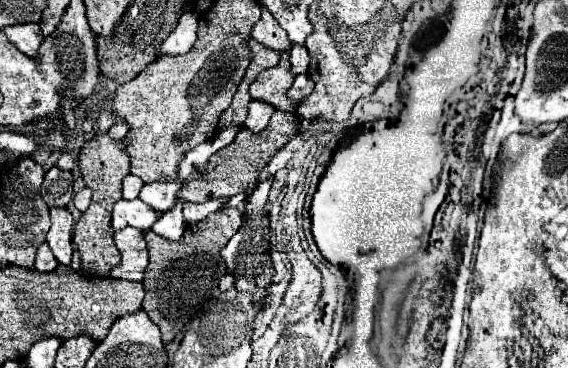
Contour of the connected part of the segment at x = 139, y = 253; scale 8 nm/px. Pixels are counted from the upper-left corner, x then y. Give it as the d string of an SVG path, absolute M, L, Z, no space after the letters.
M122 228L114 236L116 248L120 250L122 262L112 270L112 278L142 282L144 270L148 266L148 248L144 240L144 232L138 228Z

